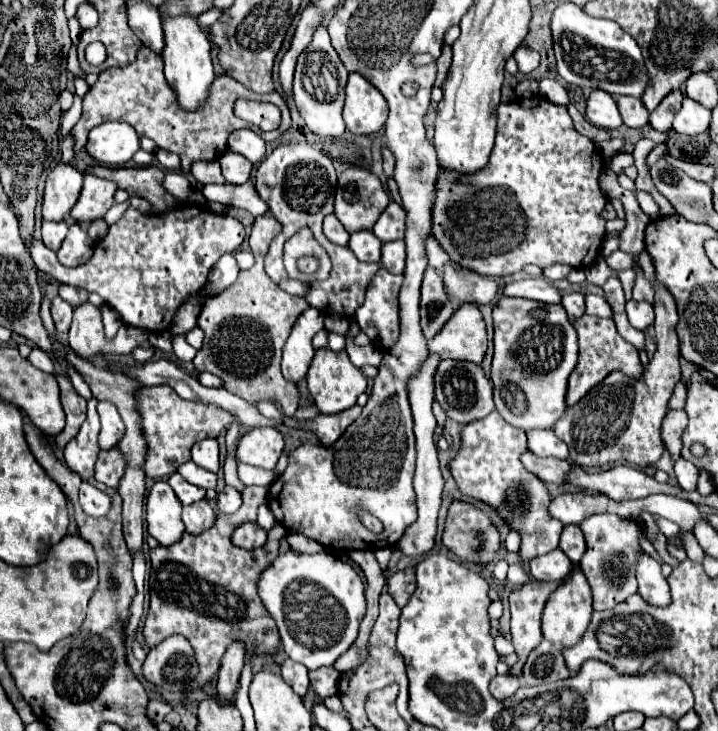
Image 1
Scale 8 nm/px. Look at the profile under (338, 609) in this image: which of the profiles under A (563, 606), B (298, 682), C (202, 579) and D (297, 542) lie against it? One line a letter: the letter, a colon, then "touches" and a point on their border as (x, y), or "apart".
A: apart
B: touches (299, 662)
C: touches (263, 601)
D: touches (308, 553)

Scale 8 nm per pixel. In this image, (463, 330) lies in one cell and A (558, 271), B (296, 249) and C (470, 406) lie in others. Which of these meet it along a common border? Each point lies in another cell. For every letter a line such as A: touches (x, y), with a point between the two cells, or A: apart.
A: apart
B: apart
C: touches (461, 360)

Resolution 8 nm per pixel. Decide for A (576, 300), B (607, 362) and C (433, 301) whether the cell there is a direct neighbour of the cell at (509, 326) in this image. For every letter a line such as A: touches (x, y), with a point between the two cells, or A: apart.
A: touches (566, 313)
B: touches (576, 362)
C: apart

